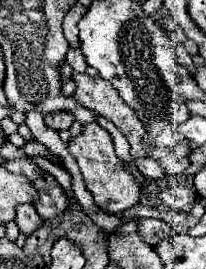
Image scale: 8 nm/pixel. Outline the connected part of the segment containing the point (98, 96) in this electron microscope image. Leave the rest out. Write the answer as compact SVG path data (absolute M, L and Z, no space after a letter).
M73 74L73 82L77 84L73 98L79 100L81 106L93 110L95 114L109 118L121 130L121 134L129 140L131 156L145 158L149 152L149 148L143 144L145 128L135 116L133 108L129 108L119 98L119 94L113 92L111 84L107 84L107 80L103 80L101 76L91 78L87 74Z

